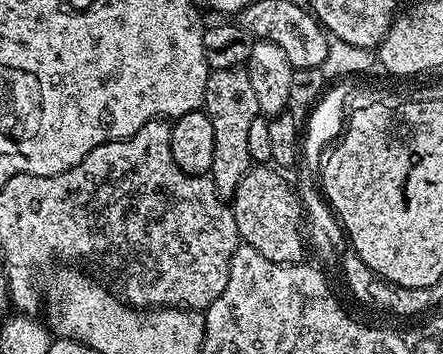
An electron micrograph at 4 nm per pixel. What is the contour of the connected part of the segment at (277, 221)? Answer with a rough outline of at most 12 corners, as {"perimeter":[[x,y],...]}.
{"perimeter":[[253,166],[231,197],[241,240],[266,261],[303,263],[293,184]]}

